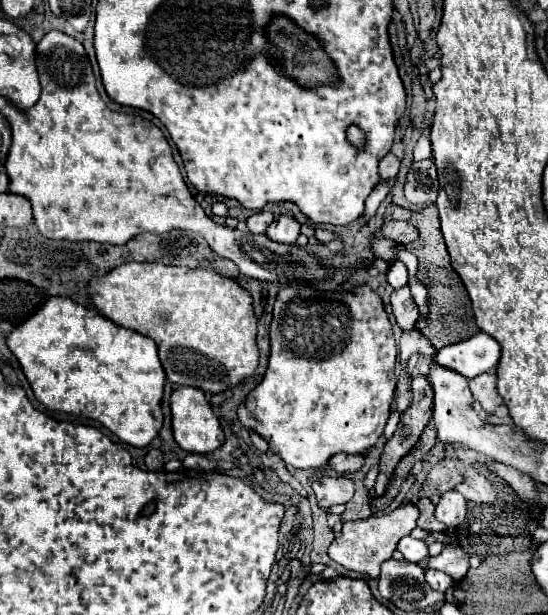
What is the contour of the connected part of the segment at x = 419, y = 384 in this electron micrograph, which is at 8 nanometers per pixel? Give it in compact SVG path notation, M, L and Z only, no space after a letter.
M415 376L411 380L411 404L401 414L395 434L387 440L383 454L379 458L379 476L375 482L375 494L381 496L387 488L391 472L399 460L415 446L423 428L429 424L433 412L433 388L425 376Z

